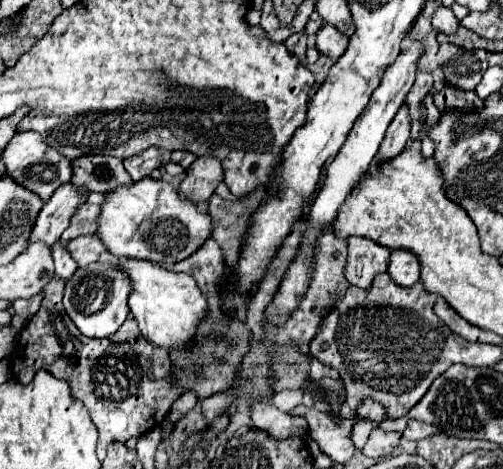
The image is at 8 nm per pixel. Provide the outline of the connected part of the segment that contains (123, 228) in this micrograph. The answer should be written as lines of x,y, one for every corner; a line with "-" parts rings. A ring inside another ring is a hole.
140,180
130,188
106,194
106,198
98,234
116,258
138,258
170,266
192,256
212,236
212,218
200,212
194,202
182,200
178,190
168,182

